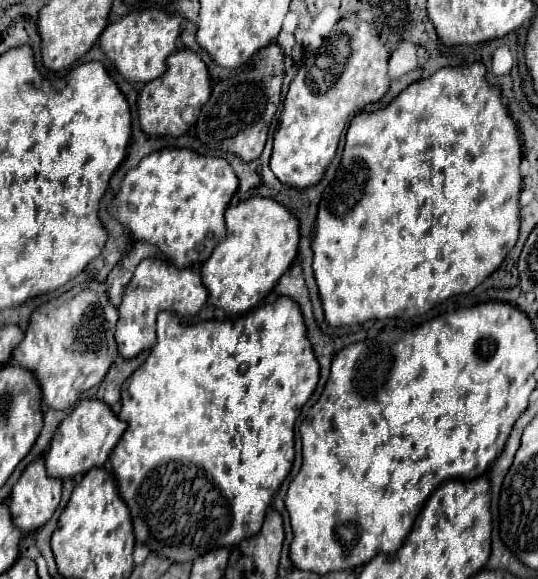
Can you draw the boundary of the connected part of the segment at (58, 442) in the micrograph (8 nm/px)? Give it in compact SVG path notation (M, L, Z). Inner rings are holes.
M83 399L75 405L75 409L63 419L57 427L49 451L45 453L45 467L47 475L55 479L79 477L93 467L103 467L109 453L117 445L125 431L125 423L99 399Z

